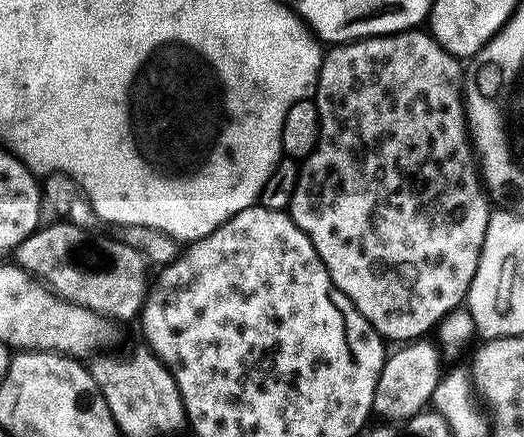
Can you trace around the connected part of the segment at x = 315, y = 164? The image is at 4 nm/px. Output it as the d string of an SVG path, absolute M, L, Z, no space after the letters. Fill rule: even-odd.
M420 28L336 44L325 53L324 62L320 65L320 79L316 82L314 101L320 113L320 138L316 141L316 147L299 163L300 175L290 207L292 219L295 220L296 227L303 230L310 244L314 244L322 264L330 272L330 280L356 305L360 315L378 331L381 338L419 339L427 335L424 333L432 325L433 329L445 315L457 309L467 295L468 286L472 283L472 277L478 268L480 249L490 217L490 202L486 197L485 187L479 181L456 182L460 178L460 165L468 166L471 162L473 165L474 162L474 151L470 145L470 135L464 117L461 59L439 46L431 33ZM376 262L386 273L397 274L400 277L397 282L392 278L382 279L381 288L392 290L397 286L402 293L409 294L412 298L376 298Z

